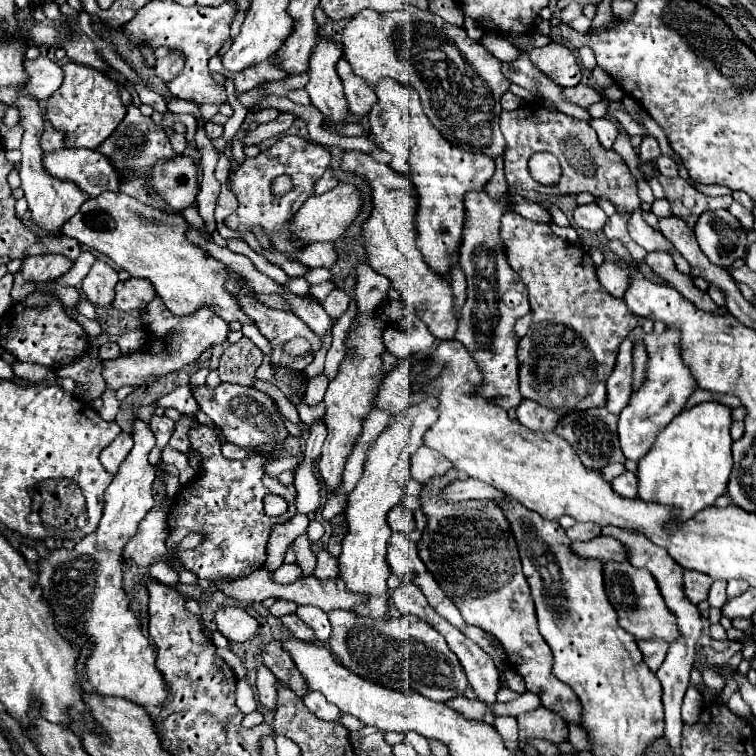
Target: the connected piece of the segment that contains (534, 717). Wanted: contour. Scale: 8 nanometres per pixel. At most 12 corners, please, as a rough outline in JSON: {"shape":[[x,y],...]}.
{"shape":[[544,706],[516,716],[520,740],[568,740],[568,724]]}

